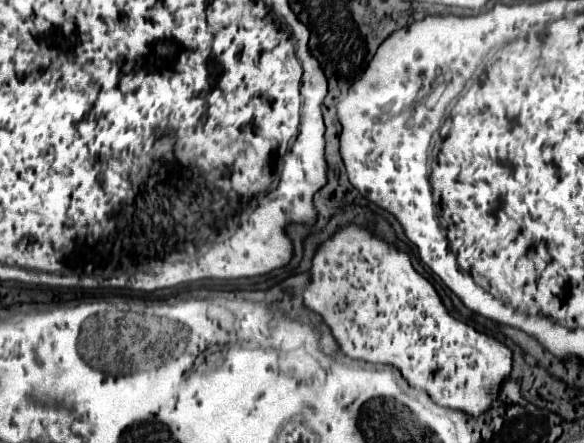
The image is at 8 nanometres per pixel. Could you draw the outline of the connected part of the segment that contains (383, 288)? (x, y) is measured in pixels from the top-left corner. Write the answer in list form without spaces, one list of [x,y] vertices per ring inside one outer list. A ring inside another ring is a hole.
[[[358,226],[342,228],[316,252],[312,260],[312,282],[304,292],[304,304],[324,318],[344,354],[372,364],[396,366],[410,386],[422,388],[424,392],[430,392],[438,404],[462,410],[470,416],[478,416],[490,408],[494,392],[492,388],[486,388],[506,380],[512,370],[512,352],[504,344],[450,316],[434,286],[412,268],[410,258],[404,252],[398,252],[394,246],[374,238]],[[452,374],[470,376],[470,390],[480,392],[472,394],[466,384],[456,388],[450,386],[450,390],[442,392],[438,388],[438,378]]]

